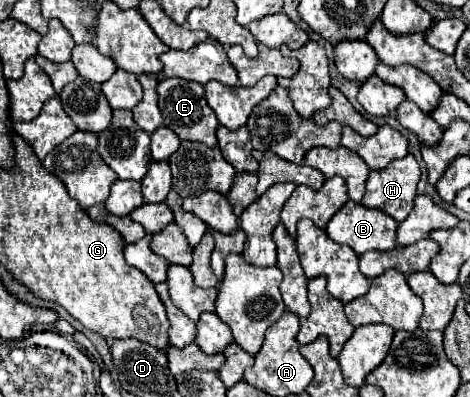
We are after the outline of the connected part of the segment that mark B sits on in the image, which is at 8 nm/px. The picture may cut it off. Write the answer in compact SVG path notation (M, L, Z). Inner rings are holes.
M347 201L327 225L327 235L341 245L349 245L357 255L367 251L391 251L395 247L397 221L389 215Z

